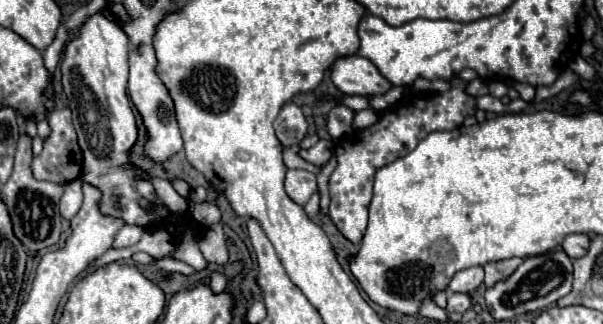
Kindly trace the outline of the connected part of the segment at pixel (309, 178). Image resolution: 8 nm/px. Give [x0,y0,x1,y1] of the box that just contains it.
[284,169,316,205]

